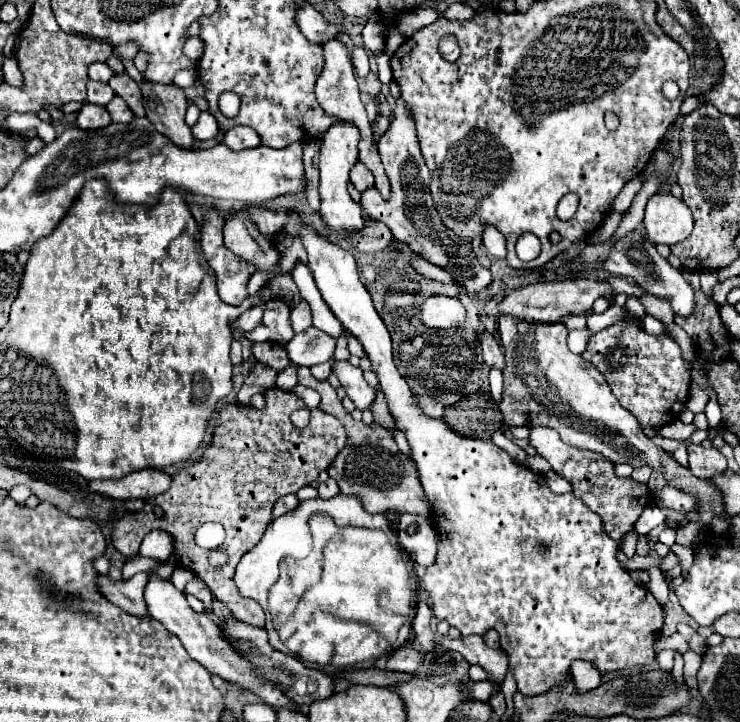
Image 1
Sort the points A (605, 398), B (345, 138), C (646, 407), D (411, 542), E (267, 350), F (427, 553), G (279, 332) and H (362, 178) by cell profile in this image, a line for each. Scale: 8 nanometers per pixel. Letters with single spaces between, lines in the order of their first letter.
A
B
C
D F
E
G
H

